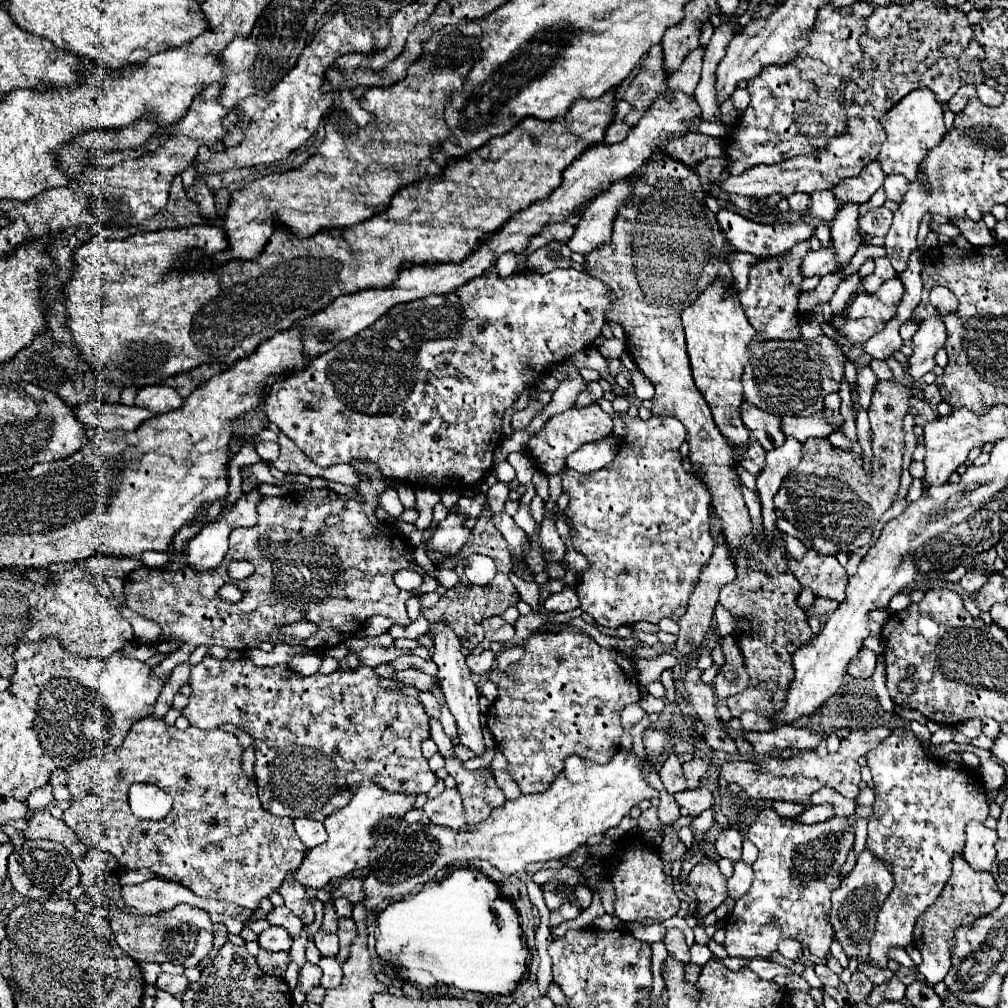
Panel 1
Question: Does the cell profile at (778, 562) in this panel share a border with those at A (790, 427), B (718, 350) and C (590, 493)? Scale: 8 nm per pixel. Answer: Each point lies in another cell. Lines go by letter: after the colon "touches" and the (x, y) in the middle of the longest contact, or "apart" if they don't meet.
A: apart
B: touches (690, 364)
C: touches (678, 419)

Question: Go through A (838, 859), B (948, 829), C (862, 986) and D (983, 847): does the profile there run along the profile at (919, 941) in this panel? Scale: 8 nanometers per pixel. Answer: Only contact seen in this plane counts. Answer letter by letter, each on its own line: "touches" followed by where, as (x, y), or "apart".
A: apart
B: touches (936, 898)
C: apart
D: touches (971, 867)

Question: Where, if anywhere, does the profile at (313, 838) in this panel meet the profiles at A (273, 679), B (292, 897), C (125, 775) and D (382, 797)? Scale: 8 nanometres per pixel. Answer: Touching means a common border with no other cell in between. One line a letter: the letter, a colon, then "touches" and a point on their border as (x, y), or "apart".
A: touches (308, 817)
B: apart
C: touches (298, 835)
D: touches (326, 838)

